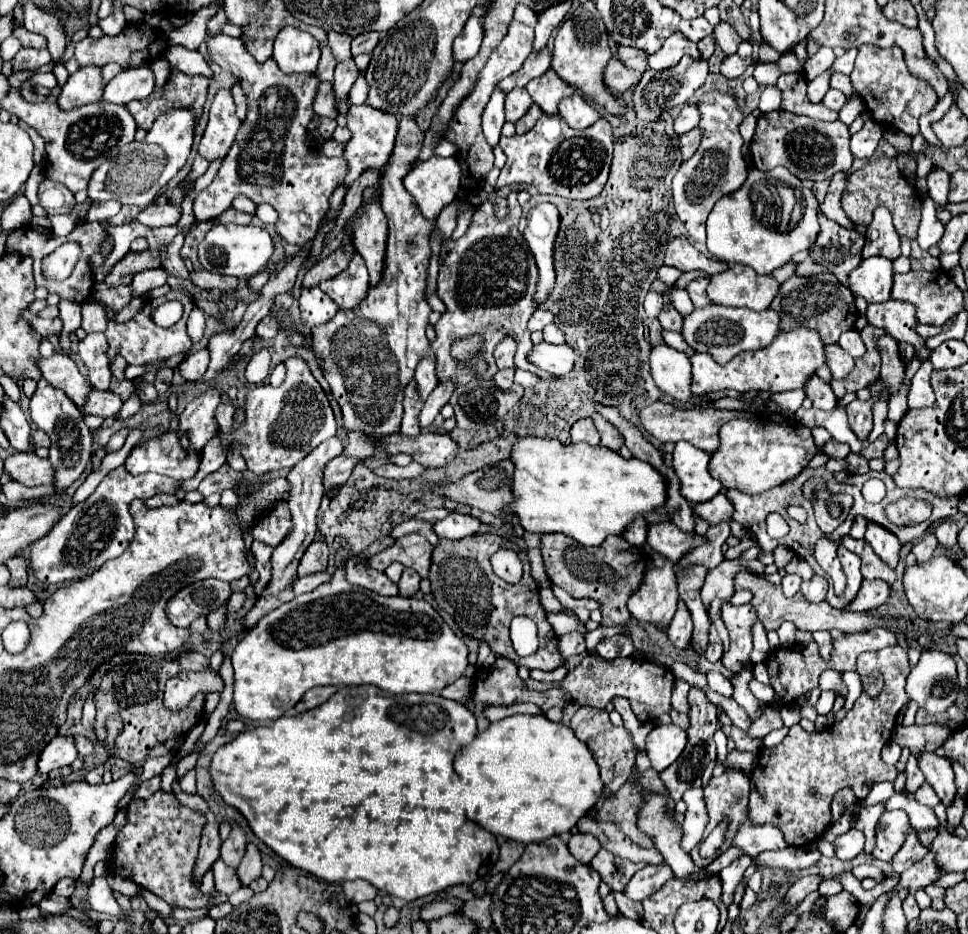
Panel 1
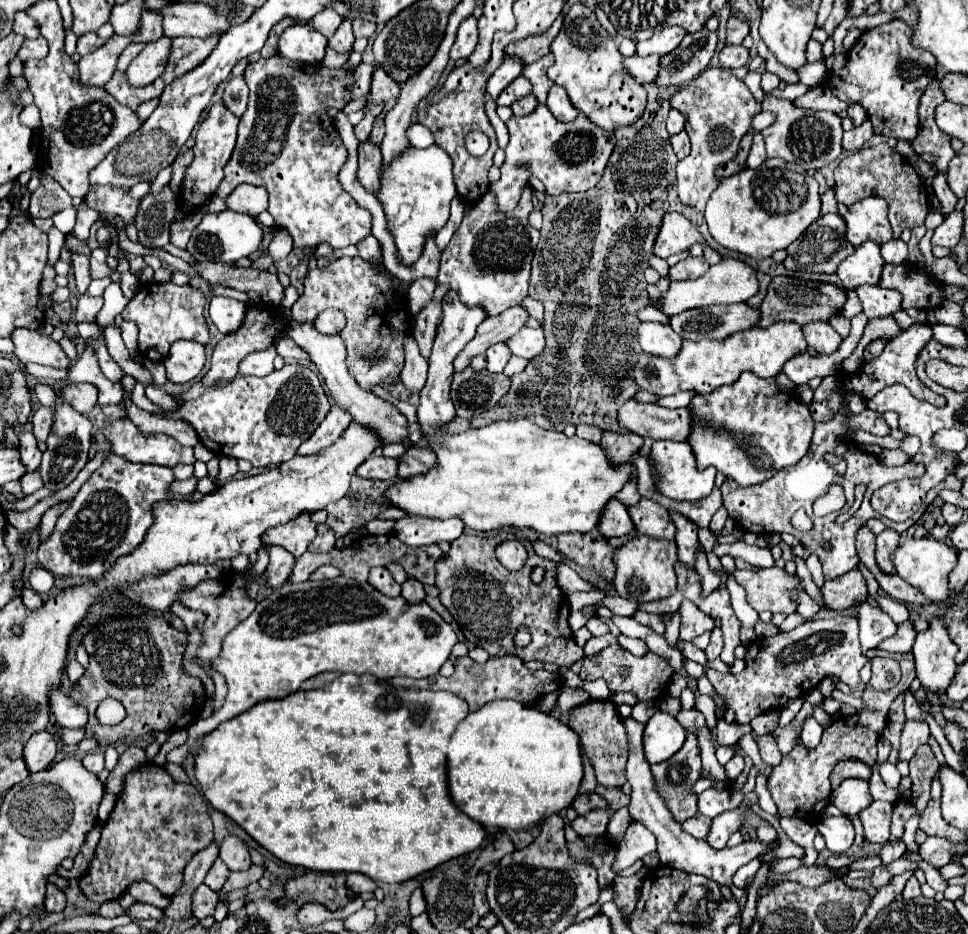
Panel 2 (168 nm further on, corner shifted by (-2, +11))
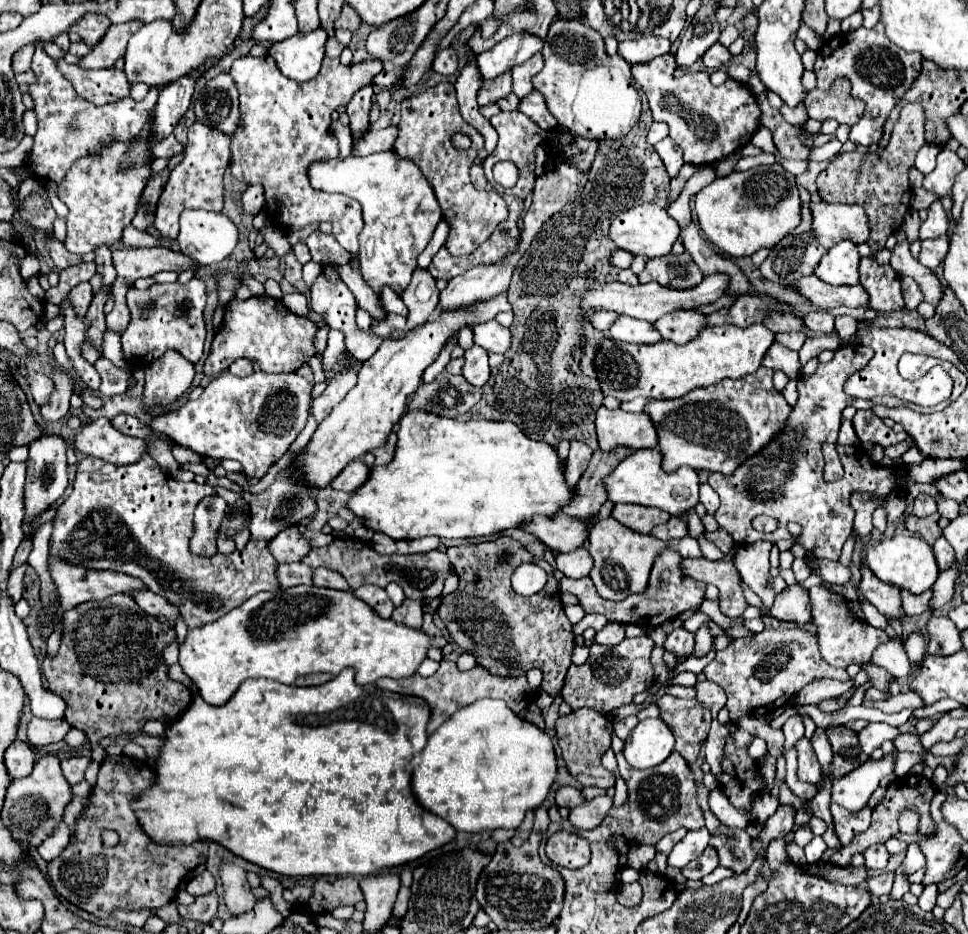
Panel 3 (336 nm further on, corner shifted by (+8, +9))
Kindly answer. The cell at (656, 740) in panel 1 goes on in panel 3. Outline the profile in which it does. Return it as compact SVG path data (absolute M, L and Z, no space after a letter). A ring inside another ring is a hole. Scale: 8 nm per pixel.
M647 718L633 728L625 740L623 754L633 768L645 770L661 764L673 752L673 744L675 738L665 722L661 718Z

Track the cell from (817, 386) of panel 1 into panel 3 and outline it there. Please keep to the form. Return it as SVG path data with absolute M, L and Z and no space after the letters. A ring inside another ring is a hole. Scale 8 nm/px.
M771 346L771 350L767 350L765 358L763 358L763 366L773 368L773 370L781 370L785 372L791 380L799 380L801 378L801 362L799 362L799 354L785 348L785 346Z

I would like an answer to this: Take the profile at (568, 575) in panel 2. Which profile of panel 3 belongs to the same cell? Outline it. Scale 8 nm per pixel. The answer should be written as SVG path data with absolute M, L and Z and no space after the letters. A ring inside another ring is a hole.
M665 550L661 552L657 558L655 558L655 564L653 564L653 572L651 572L651 580L649 580L649 586L643 594L631 594L627 596L623 602L613 602L613 600L603 600L597 590L595 590L595 584L591 582L589 576L585 578L579 578L579 580L573 580L573 578L561 578L559 580L559 588L561 592L571 592L577 596L579 600L579 606L585 610L585 614L603 614L609 622L621 622L621 624L639 624L639 626L659 626L663 624L665 620L671 620L671 618L677 618L679 614L683 614L685 610L691 610L691 608L699 608L705 600L705 582L699 582L699 588L695 578L687 578L681 570L679 570L679 562L683 558L673 552L673 550Z

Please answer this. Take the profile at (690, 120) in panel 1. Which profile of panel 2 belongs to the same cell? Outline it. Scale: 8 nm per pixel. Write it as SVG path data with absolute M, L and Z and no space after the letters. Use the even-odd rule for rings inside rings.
M671 108L669 112L669 118L667 118L667 132L673 136L673 134L679 134L685 126L685 118L679 114L679 110Z

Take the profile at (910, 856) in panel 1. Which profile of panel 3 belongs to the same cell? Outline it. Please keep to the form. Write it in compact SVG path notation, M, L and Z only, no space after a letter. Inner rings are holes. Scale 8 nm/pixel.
M873 844L865 850L865 868L885 868L889 860L889 852L885 844Z

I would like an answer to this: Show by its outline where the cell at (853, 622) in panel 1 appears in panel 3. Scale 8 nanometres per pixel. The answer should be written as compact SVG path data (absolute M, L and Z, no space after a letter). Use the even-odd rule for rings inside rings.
M697 558L697 560L683 560L681 566L687 576L703 580L707 584L715 584L719 588L719 604L723 614L733 618L743 616L747 608L747 600L741 586L743 580L731 560L711 562L707 558Z

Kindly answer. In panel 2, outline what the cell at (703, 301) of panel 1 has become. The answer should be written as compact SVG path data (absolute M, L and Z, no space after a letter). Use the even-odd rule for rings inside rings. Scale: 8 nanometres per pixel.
M689 256L689 258L677 262L675 266L671 266L667 278L669 278L669 280L687 280L687 278L689 278L689 280L691 280L691 278L703 276L703 274L707 272L707 268L709 268L709 264L707 264L703 258L693 258L693 256Z

